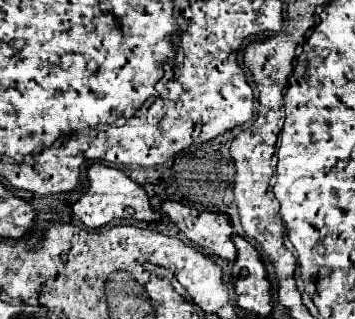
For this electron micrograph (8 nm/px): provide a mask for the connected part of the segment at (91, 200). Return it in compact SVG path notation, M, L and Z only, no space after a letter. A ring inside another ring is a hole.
M93 163L89 167L89 189L73 205L73 213L89 229L99 229L117 219L135 219L135 221L147 221L147 223L161 219L161 215L157 211L153 211L153 207L149 203L149 195L145 193L145 189L139 183L131 181L123 171L105 167L101 163Z

